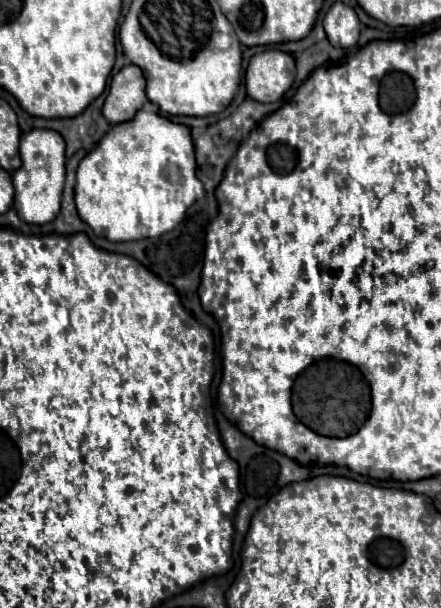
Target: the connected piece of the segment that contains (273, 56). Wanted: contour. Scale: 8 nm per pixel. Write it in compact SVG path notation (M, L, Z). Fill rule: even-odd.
M269 49L251 57L245 71L247 95L261 103L273 103L283 97L295 79L295 61L289 53Z

